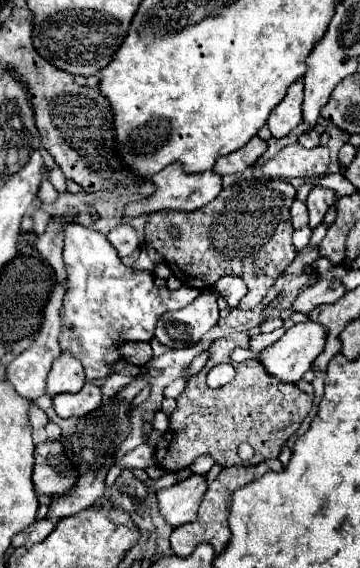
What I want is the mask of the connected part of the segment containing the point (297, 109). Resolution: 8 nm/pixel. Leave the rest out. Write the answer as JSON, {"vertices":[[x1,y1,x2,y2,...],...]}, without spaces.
{"vertices":[[296,81,286,97,282,99,282,103,278,103,274,107,274,111,270,113,270,119,268,119,268,127,272,131,274,137,284,137,288,135,298,123,302,123,302,81]]}

